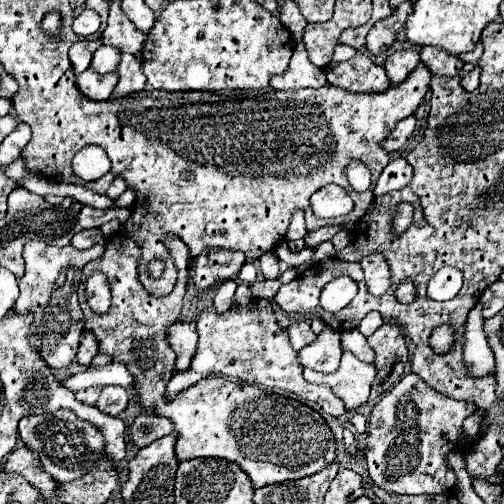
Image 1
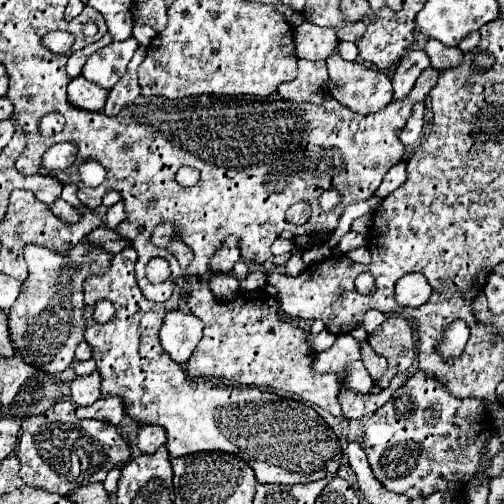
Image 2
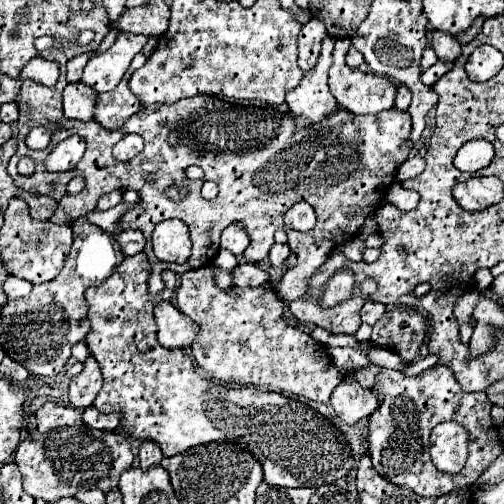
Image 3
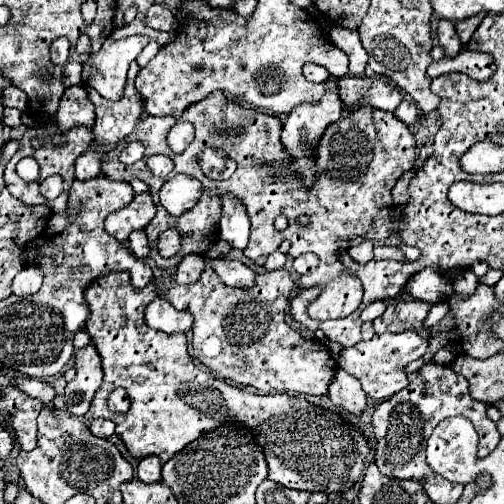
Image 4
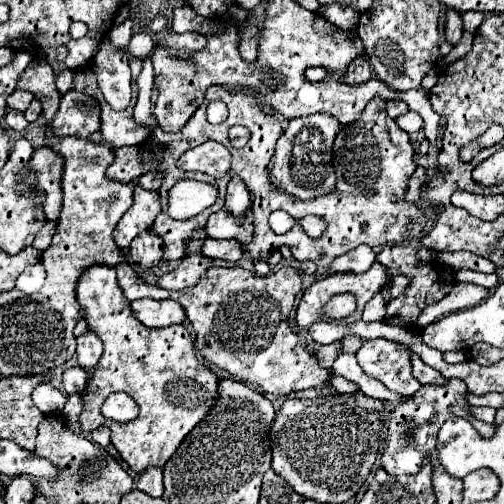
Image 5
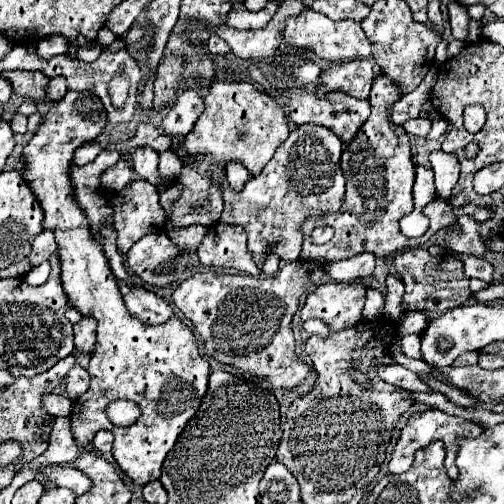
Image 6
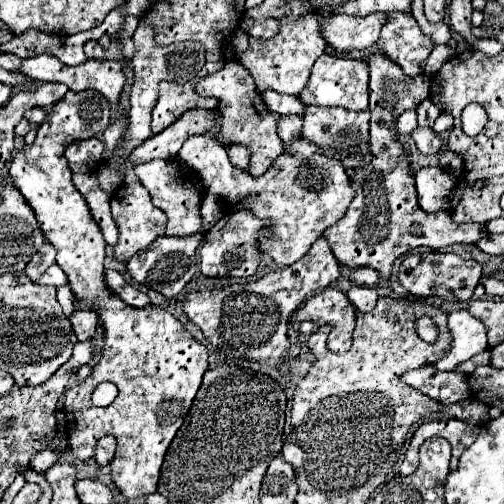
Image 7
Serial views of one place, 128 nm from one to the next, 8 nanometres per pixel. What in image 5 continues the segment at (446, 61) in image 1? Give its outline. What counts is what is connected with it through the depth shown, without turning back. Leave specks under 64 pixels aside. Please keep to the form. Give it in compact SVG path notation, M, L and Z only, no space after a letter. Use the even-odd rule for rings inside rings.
M446 12L446 18L444 18L444 36L446 36L446 42L450 44L456 44L460 38L462 38L462 18L460 18L460 12Z

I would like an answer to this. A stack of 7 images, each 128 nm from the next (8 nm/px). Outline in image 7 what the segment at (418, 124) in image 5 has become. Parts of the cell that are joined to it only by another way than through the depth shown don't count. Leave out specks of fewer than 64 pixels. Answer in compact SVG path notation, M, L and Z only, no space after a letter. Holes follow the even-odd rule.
M418 126L418 128L412 130L410 136L414 138L418 150L424 152L424 154L436 154L436 152L440 152L440 148L442 148L442 140L440 140L440 136L434 134L432 128L426 128L426 126L420 128L420 126Z

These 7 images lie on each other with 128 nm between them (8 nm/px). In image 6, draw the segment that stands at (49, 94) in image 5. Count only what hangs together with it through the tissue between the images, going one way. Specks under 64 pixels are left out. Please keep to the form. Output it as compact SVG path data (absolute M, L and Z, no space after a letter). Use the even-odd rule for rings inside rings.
M16 70L16 72L2 72L6 80L12 80L12 88L18 96L34 100L34 102L48 102L46 88L50 84L50 78L40 72L28 72L28 70Z

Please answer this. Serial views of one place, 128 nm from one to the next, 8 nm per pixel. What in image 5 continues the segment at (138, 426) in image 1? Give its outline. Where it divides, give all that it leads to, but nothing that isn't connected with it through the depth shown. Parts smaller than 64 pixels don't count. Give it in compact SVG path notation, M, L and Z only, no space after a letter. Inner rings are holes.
M156 466L146 468L138 476L136 486L138 486L138 490L142 490L142 492L146 492L150 496L162 496L162 492L164 492L164 486L162 486L162 468L156 468Z

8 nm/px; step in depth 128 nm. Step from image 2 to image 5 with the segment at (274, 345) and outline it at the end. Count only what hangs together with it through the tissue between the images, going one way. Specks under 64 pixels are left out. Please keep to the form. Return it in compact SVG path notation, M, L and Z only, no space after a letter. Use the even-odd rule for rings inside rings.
M128 262L118 264L118 282L128 300L172 298L184 310L196 332L198 352L220 370L230 372L234 380L258 386L266 394L288 396L296 390L320 388L330 372L318 364L318 358L306 350L288 326L288 314L302 288L296 268L282 266L270 276L256 276L244 268L210 268L194 288L172 292L154 284L142 284Z

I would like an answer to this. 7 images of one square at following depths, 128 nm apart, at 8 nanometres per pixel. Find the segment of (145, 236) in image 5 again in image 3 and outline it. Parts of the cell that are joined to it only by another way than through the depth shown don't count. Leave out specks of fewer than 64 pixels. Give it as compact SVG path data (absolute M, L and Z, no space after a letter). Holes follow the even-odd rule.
M124 230L120 234L116 234L116 242L120 244L120 250L124 256L132 256L132 254L138 254L144 250L144 236L142 232L136 232L136 230Z

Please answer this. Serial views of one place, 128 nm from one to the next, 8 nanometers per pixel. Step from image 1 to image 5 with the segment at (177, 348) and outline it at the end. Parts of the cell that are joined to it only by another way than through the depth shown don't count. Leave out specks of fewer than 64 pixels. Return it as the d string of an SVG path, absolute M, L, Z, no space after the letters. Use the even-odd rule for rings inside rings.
M142 298L132 302L136 318L148 328L168 328L174 324L184 324L186 312L174 300L152 300Z

